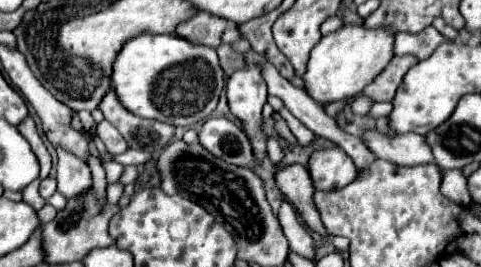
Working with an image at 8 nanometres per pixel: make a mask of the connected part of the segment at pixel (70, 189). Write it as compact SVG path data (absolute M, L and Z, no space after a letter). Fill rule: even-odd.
M57 150L57 154L57 192L61 192L67 200L85 194L91 188L89 166L65 150Z

